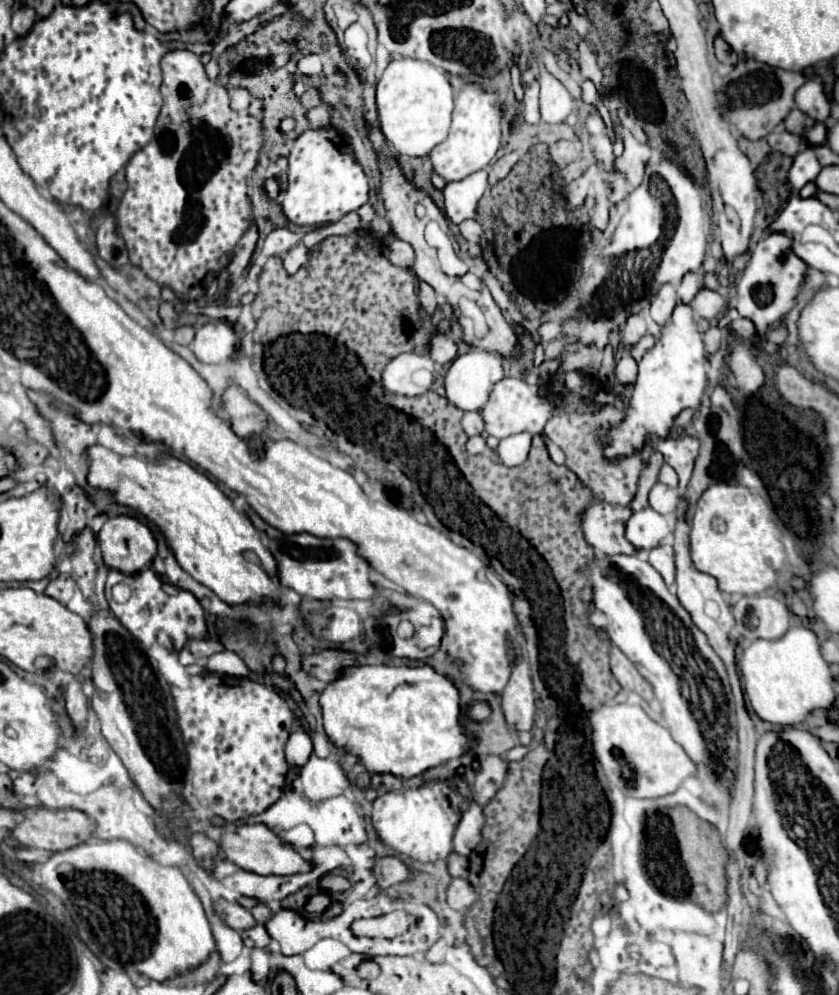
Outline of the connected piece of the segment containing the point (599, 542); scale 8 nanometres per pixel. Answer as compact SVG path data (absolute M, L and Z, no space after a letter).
M593 502L583 516L583 532L587 542L603 554L635 554L635 548L625 540L625 522L631 508L619 508L603 502Z

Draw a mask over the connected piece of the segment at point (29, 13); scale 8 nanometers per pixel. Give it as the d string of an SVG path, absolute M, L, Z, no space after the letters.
M21 2L21 4L15 8L15 12L13 12L13 24L11 24L11 28L13 28L15 34L21 38L21 36L25 36L25 34L31 30L31 26L33 26L35 20L37 20L35 10L33 10L31 6L27 6L25 2Z

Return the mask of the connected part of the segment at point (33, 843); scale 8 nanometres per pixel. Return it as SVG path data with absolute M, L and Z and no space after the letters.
M39 808L39 810L23 810L21 814L23 814L23 820L13 830L13 838L29 848L41 848L47 852L69 850L71 846L79 846L79 842L91 840L95 834L95 822L91 822L91 818L85 812L77 812L77 810L53 812L49 808Z

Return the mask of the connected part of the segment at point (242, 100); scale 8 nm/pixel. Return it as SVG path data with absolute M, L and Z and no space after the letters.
M233 88L231 90L231 106L235 110L247 110L251 100L253 100L253 96L245 88Z

